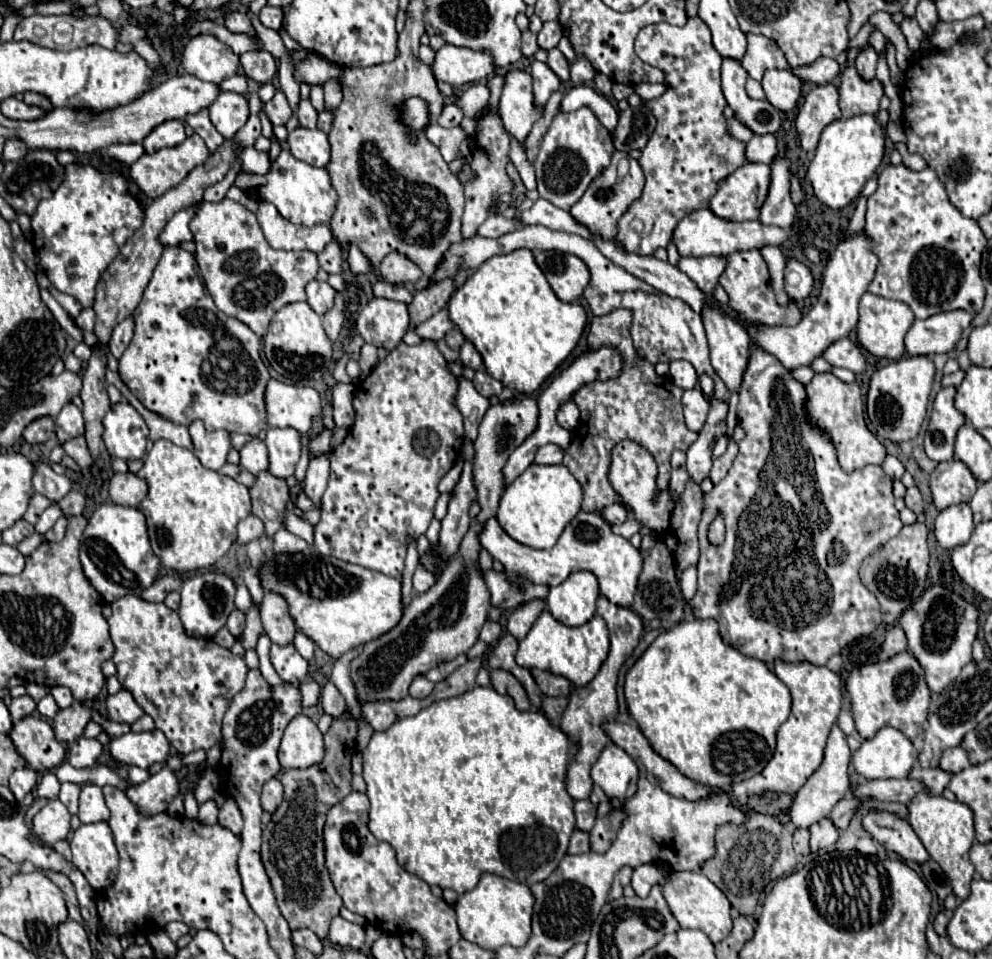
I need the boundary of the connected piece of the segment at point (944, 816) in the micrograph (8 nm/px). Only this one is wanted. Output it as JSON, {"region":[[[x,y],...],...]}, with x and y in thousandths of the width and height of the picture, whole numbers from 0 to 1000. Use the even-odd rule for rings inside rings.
{"region":[[[924,828],[916,838],[916,859],[922,870],[928,874],[936,893],[951,905],[955,916],[961,922],[961,932],[973,938],[977,934],[977,922],[981,918],[981,901],[977,897],[977,884],[983,876],[981,863],[981,845],[967,834],[955,834],[951,830],[934,830]]]}

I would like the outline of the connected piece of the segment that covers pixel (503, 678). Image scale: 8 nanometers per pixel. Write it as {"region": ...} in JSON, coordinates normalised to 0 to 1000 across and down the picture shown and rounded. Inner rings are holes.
{"region":[[[495,699],[495,713],[503,724],[511,724],[517,728],[521,740],[533,740],[533,728],[525,711],[513,703],[511,699]]]}

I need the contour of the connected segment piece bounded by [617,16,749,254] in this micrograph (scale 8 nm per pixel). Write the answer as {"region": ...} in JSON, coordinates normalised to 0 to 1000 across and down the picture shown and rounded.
{"region":[[[705,17],[693,19],[691,27],[678,27],[672,23],[650,27],[640,42],[640,54],[642,58],[664,71],[670,77],[670,90],[672,94],[658,104],[650,104],[650,111],[656,115],[656,119],[662,123],[662,131],[648,154],[648,161],[644,165],[644,171],[650,179],[650,196],[642,211],[636,213],[636,217],[626,225],[624,229],[624,242],[622,250],[630,257],[630,261],[640,265],[658,265],[664,257],[672,257],[676,250],[676,244],[682,236],[682,231],[697,221],[703,221],[707,217],[715,215],[715,209],[723,200],[723,194],[727,188],[731,188],[735,181],[739,181],[743,175],[751,173],[755,167],[751,165],[751,148],[741,146],[733,138],[733,125],[729,121],[729,113],[733,111],[729,96],[727,96],[727,56],[719,50],[715,29]]]}

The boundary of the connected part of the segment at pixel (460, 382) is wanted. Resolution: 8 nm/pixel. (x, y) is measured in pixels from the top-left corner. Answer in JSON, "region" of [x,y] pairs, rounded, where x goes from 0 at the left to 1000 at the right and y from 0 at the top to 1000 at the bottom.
{"region":[[[453,377],[453,388],[461,394],[461,411],[459,411],[459,423],[461,428],[467,432],[467,440],[469,440],[469,455],[479,459],[481,457],[481,446],[491,430],[491,425],[495,423],[493,417],[489,413],[485,413],[475,396],[471,396],[467,392],[467,382],[463,377]]]}

